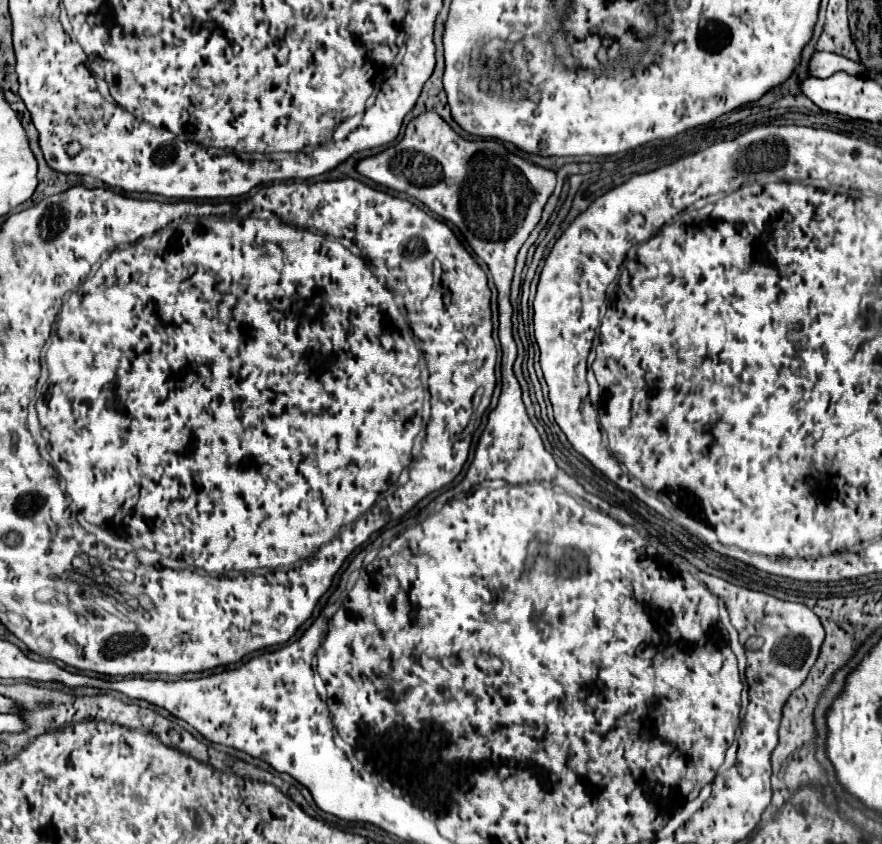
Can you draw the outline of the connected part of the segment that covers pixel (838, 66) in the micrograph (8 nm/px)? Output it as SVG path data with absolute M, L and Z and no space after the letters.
M814 52L808 64L808 74L816 76L816 78L828 78L834 72L848 72L848 74L860 74L866 68L858 62L852 62L844 56L836 56L830 52Z

